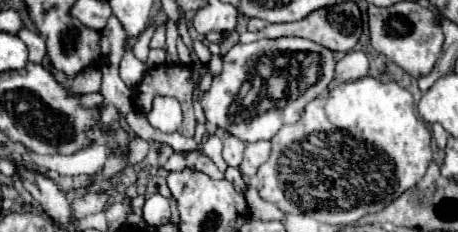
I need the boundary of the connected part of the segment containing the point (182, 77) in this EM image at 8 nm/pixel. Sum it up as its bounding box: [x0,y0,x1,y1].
[134,64,194,136]

